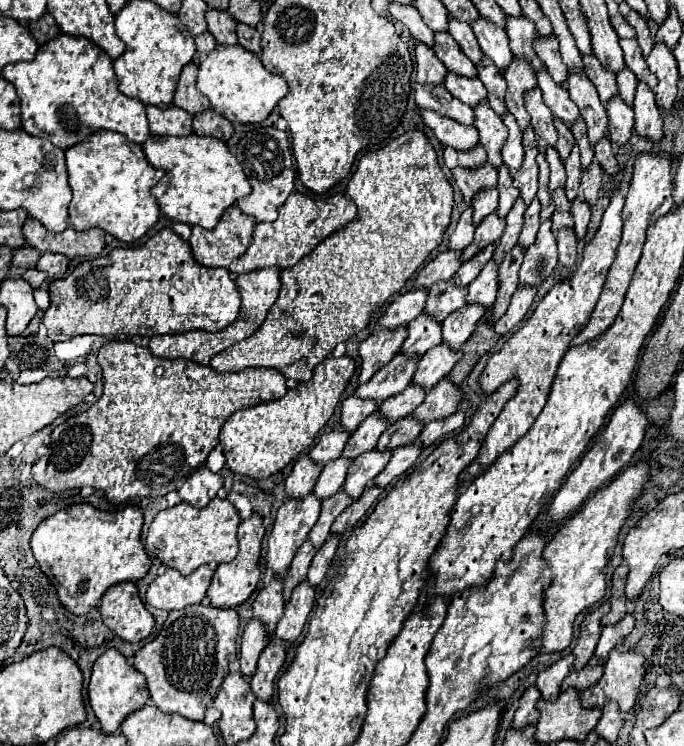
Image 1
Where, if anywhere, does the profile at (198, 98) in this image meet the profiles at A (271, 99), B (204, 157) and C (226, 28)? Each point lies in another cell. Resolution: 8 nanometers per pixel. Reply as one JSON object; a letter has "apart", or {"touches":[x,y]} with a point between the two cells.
{"A":{"touches":[200,90]},"B":"apart","C":"apart"}

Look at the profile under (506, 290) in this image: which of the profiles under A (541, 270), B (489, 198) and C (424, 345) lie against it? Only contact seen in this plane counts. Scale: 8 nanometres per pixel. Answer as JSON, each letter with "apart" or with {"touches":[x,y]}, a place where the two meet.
{"A":{"touches":[518,268]},"B":"apart","C":"apart"}

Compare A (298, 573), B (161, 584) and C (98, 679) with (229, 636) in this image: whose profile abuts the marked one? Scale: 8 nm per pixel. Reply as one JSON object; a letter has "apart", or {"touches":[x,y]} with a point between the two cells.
{"A":"apart","B":{"touches":[186,607]},"C":{"touches":[143,679]}}

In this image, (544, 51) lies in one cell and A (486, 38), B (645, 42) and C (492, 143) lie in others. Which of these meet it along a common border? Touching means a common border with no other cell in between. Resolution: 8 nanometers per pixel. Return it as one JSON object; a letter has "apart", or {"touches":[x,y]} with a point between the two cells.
{"A":"apart","B":"apart","C":"apart"}

